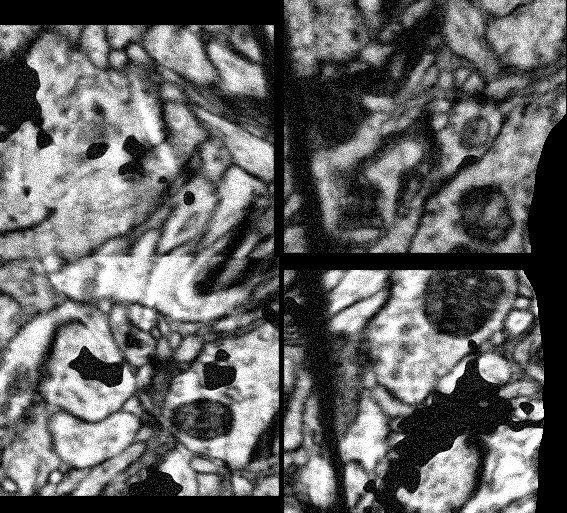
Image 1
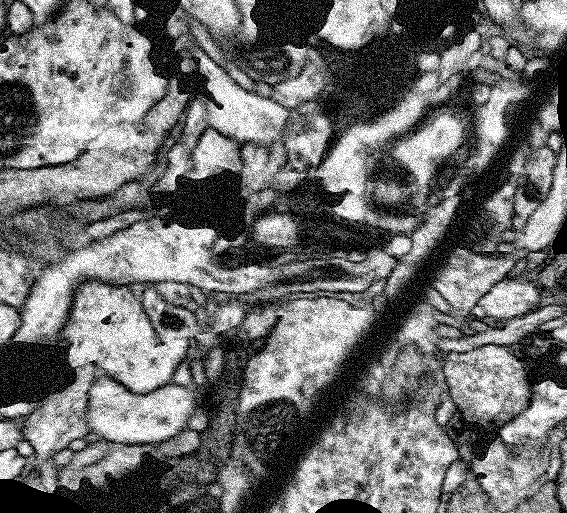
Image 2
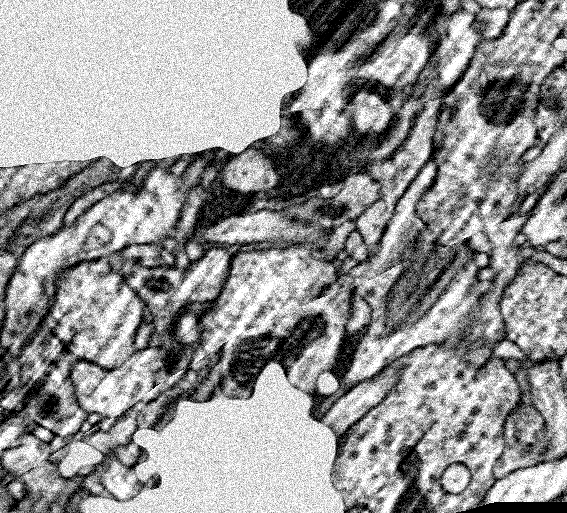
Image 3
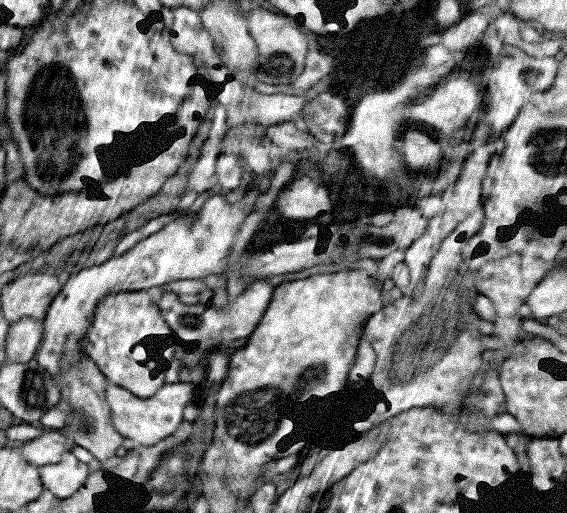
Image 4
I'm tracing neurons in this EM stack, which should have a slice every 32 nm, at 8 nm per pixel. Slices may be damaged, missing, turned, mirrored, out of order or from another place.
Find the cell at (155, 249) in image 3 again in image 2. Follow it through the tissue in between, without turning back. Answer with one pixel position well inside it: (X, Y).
(177, 294)

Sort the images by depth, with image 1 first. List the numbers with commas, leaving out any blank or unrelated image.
1, 2, 4, 3

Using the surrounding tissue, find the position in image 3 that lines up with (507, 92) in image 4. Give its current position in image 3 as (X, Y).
(459, 43)

